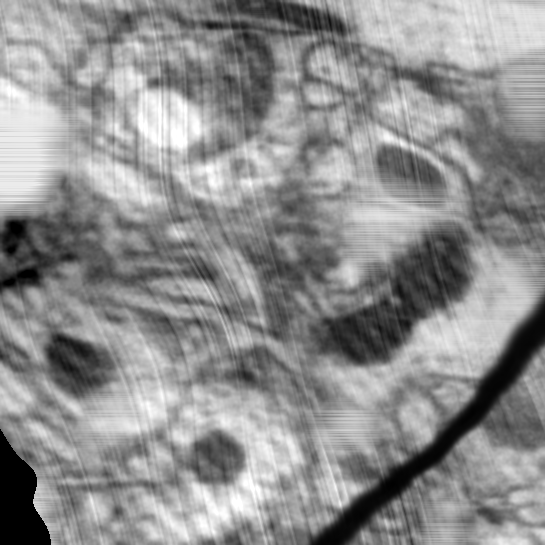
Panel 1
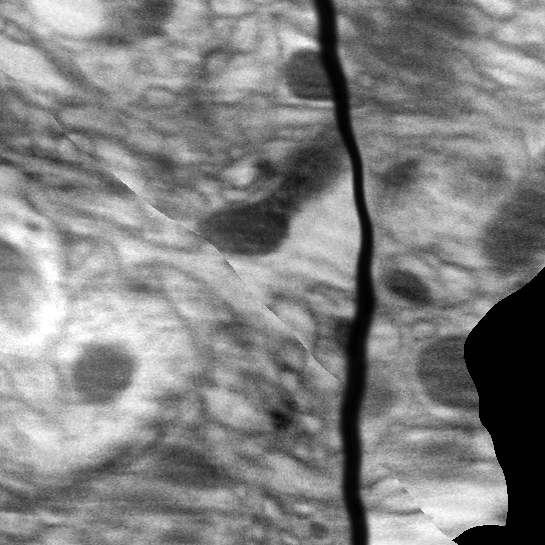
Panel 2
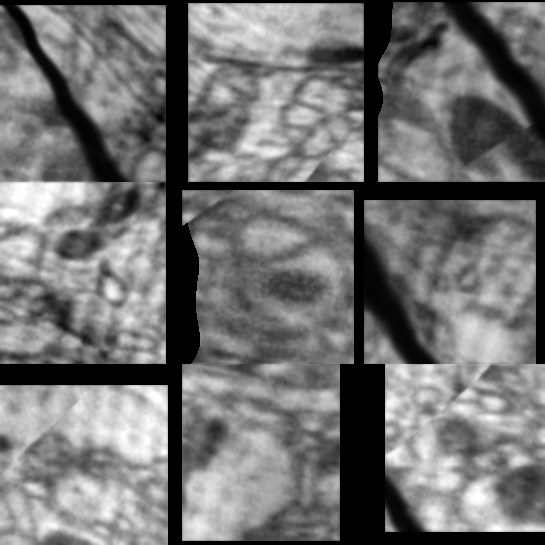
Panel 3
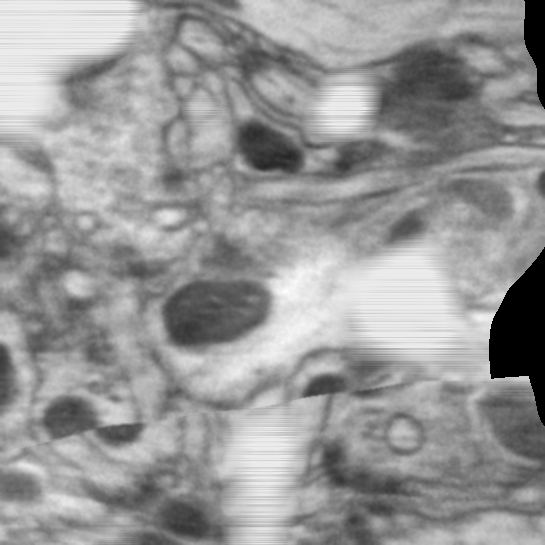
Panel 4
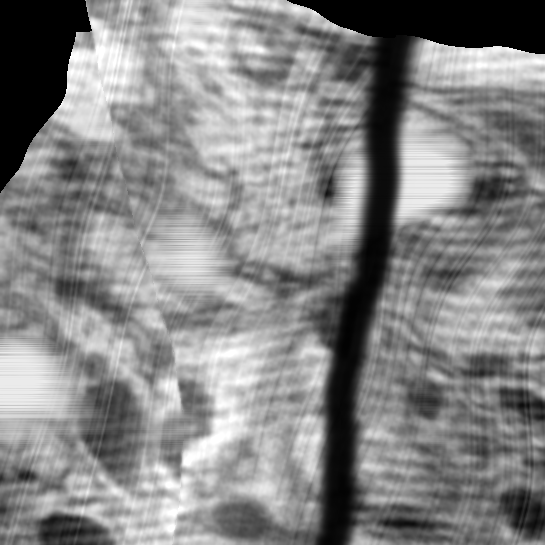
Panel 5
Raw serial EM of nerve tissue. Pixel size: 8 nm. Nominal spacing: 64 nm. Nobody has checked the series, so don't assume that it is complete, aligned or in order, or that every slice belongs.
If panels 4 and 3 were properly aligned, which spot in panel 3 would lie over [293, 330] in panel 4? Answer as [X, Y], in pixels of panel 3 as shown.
[192, 536]

